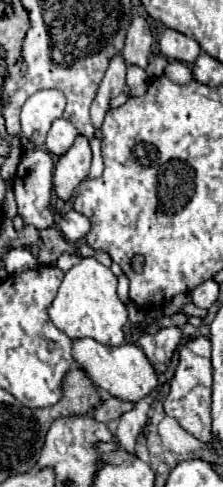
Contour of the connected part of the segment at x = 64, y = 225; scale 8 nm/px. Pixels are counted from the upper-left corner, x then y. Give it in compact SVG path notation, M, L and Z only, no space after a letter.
M70 210L66 216L62 216L62 220L58 222L58 228L64 234L64 238L78 242L90 232L90 220L86 220L86 216L82 216L80 212Z

